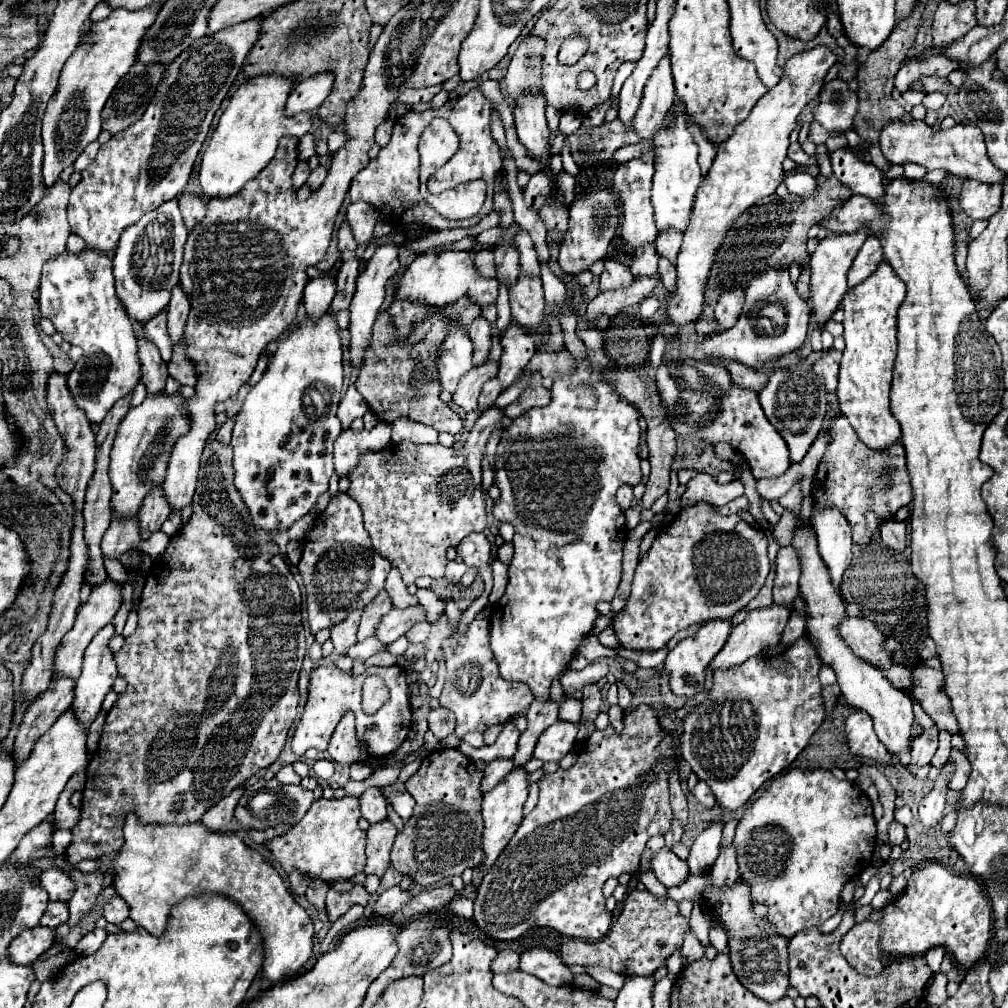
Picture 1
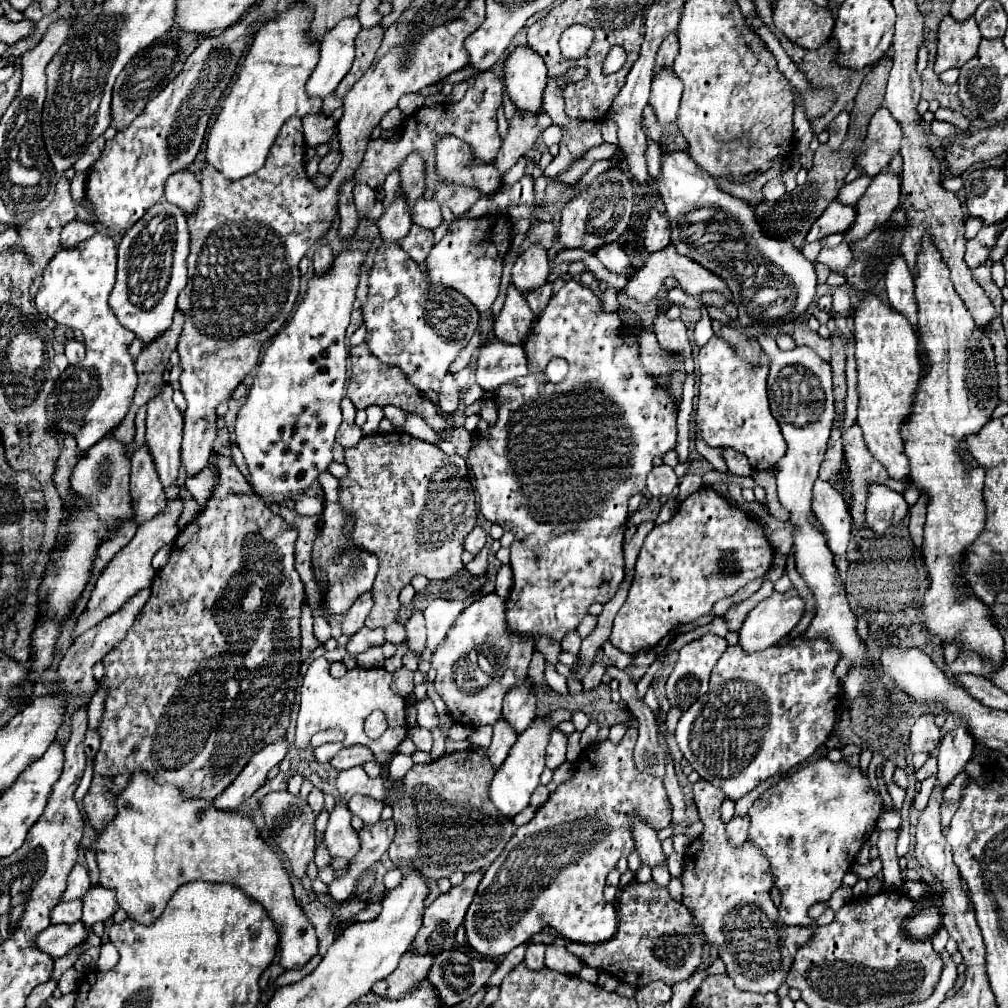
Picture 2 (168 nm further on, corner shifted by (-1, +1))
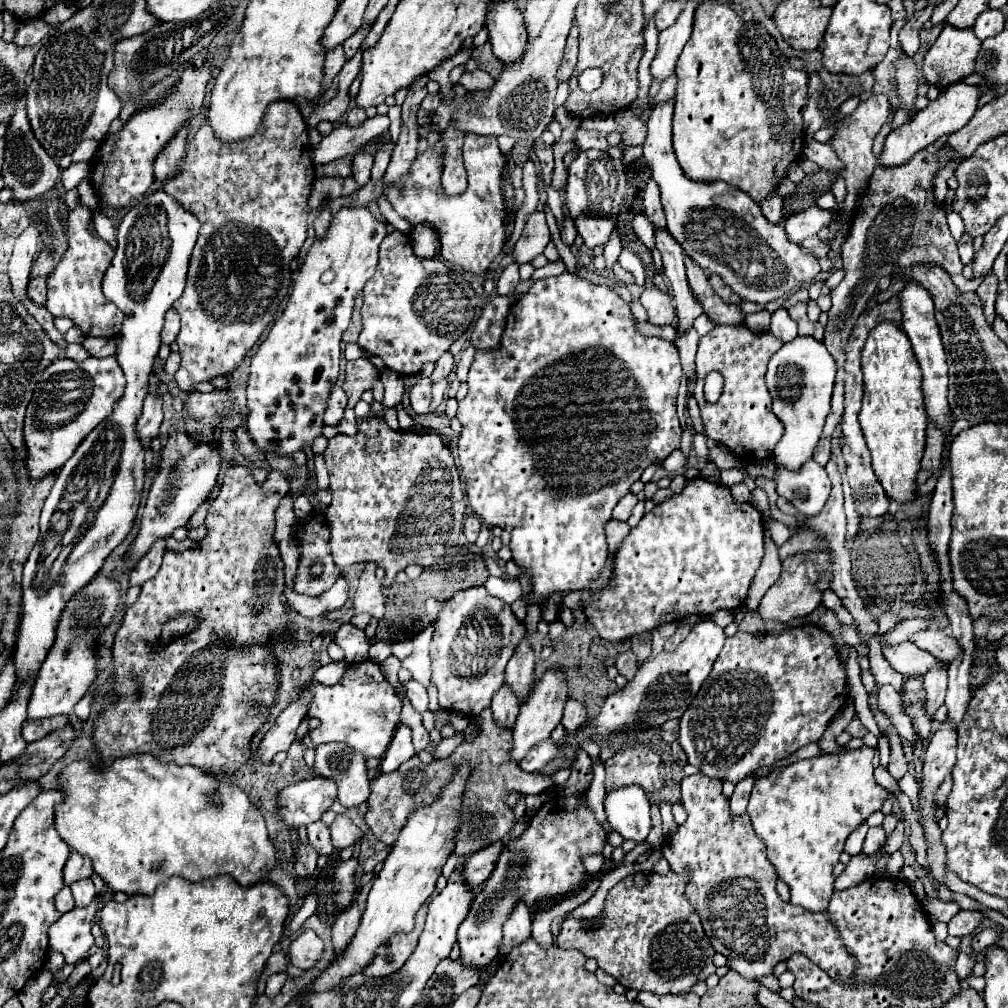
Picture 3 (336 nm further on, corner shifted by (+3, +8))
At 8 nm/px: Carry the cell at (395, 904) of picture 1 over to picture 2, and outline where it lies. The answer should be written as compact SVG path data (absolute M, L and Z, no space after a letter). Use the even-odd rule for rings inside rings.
M371 901L371 903L367 903L359 913L355 913L355 921L371 921L371 919L375 919L377 915L379 915L379 911L381 911L381 905L379 905L379 901Z

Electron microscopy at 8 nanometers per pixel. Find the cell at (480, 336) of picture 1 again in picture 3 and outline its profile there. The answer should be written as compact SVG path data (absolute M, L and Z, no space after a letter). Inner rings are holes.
M445 352L443 356L441 356L441 360L435 364L435 372L433 372L431 380L433 380L433 382L437 382L437 380L441 380L441 378L449 376L449 372L453 370L453 366L455 366L453 356L451 356L449 352Z

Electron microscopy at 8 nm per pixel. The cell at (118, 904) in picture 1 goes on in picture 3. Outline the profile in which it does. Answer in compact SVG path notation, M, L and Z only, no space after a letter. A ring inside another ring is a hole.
M89 878L71 884L71 892L73 892L75 904L79 908L85 908L87 904L91 904L91 900L95 900L95 886L93 886L93 882Z

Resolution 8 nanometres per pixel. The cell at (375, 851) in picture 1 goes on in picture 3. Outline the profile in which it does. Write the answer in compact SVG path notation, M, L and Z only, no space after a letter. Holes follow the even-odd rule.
M317 892L305 894L305 896L303 896L303 906L301 906L299 912L293 916L293 920L289 922L289 928L287 928L287 930L289 930L289 932L297 932L297 930L303 926L303 922L305 922L309 916L315 914L317 906L319 906L319 894L317 894Z

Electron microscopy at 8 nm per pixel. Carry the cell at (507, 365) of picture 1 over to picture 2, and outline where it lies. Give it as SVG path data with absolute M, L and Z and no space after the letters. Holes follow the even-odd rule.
M511 285L507 289L505 305L495 319L497 319L497 325L493 327L493 331L499 339L523 341L527 337L527 331L531 329L531 323L535 321L535 315L529 309L523 293Z

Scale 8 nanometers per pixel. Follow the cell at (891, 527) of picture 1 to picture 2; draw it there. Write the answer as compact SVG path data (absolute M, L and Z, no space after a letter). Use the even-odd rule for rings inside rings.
M869 483L867 485L867 505L865 505L865 523L875 533L885 533L901 525L909 511L903 495L881 485Z

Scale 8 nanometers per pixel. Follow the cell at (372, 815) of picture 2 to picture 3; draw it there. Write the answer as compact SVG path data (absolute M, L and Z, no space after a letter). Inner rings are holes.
M331 742L317 746L313 772L337 782L339 802L345 808L357 808L371 794L365 758L345 744Z

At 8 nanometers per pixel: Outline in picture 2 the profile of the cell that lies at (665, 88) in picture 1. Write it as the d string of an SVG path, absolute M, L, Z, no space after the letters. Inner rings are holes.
M671 31L671 35L667 35L657 51L657 65L655 65L655 71L659 71L659 67L663 65L671 65L675 55L677 55L677 31Z

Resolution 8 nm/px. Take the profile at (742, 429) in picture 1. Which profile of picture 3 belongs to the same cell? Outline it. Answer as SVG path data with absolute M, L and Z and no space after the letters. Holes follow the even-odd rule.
M715 326L699 340L697 374L719 372L725 378L721 402L707 402L703 396L703 378L697 378L693 396L701 408L701 420L707 438L727 446L739 460L749 464L771 458L775 444L783 436L783 424L771 412L771 396L765 386L767 362L783 342L771 332L751 332L747 326Z

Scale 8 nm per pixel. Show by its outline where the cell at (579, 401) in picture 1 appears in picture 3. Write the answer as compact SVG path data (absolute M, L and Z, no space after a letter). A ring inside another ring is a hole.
M561 274L553 278L537 280L525 296L521 296L509 310L507 326L501 340L499 352L477 352L475 362L469 370L469 392L459 402L457 418L463 424L459 436L459 466L467 482L469 506L485 524L499 526L511 532L511 552L515 564L529 572L533 598L537 604L545 604L553 594L565 598L573 590L585 590L591 582L599 580L603 566L607 564L609 550L605 538L605 524L611 520L611 512L617 502L629 492L631 484L639 480L643 470L653 462L663 462L671 450L679 448L681 426L677 418L677 392L681 382L679 352L673 342L661 338L645 338L635 330L633 314L629 304L611 288L595 286L577 274Z

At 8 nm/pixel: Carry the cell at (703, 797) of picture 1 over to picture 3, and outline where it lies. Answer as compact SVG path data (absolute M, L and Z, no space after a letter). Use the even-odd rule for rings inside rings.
M703 772L685 776L681 780L681 800L689 814L687 822L663 842L663 858L671 864L673 872L685 872L691 868L691 888L685 888L685 896L693 910L699 914L705 934L709 936L715 952L727 956L727 966L749 980L759 980L773 974L773 968L787 960L793 953L803 953L817 966L821 966L831 978L851 982L855 960L845 952L843 942L829 924L827 912L807 912L805 908L781 902L775 892L777 874L773 864L767 860L765 844L753 832L749 816L731 818L729 800L721 792L721 780L709 778Z

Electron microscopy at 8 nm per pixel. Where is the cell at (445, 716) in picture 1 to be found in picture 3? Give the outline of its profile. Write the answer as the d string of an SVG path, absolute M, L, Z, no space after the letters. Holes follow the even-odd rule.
M409 680L409 682L405 684L405 690L407 690L409 702L413 704L413 708L415 708L419 714L423 714L423 712L429 710L429 708L427 708L427 690L425 690L423 684L419 684L417 680Z

